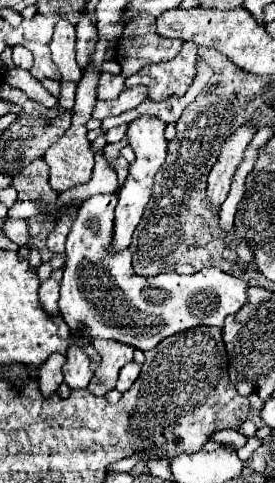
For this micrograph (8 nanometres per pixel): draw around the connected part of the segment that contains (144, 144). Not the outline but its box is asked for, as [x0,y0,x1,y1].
[113,115,167,249]

